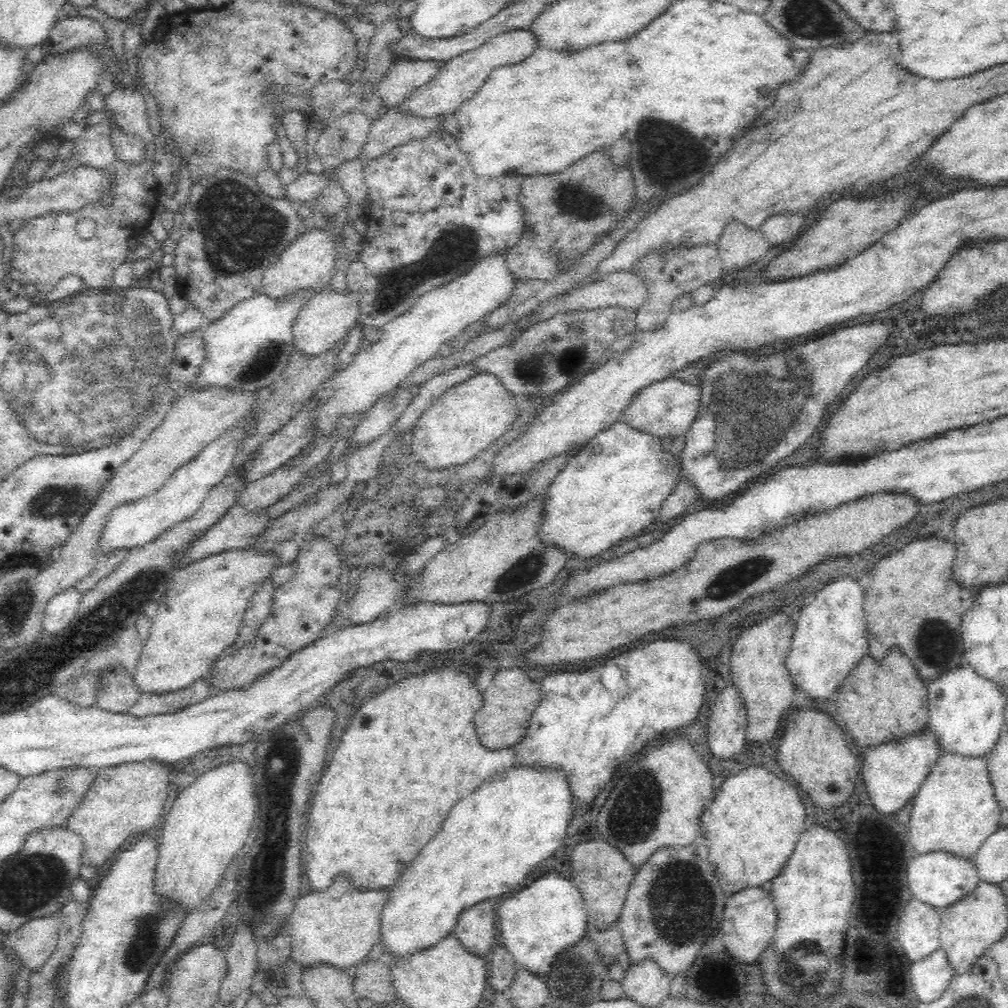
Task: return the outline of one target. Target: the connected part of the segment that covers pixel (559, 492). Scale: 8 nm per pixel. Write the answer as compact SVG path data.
M615 420L587 439L582 452L576 454L548 486L550 501L547 502L547 536L556 542L559 540L571 552L588 557L600 554L616 540L646 530L660 516L660 508L668 497L687 477L683 451L680 456L672 454L671 446L666 448L662 444L662 437Z

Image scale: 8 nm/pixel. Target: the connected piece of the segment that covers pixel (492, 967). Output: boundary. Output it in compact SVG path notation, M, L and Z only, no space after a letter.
M496 942L490 948L490 957L486 960L485 967L488 986L506 992L507 986L516 974L518 964L510 951L500 942Z

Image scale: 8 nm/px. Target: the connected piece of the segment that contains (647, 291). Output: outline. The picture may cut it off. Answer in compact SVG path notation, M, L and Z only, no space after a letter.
M660 240L652 244L642 256L638 256L627 270L644 285L644 300L635 310L635 322L638 329L656 329L662 325L675 309L680 296L686 291L693 291L696 286L713 282L724 273L717 240L702 242L673 242Z

